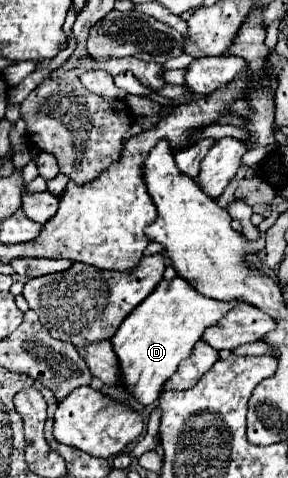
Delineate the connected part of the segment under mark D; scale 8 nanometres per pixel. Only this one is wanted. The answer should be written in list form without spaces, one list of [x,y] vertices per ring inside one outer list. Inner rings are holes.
[[[180,277],[162,281],[156,291],[122,321],[122,325],[110,339],[120,365],[118,383],[122,383],[122,387],[144,407],[152,405],[158,399],[166,379],[170,379],[170,375],[174,375],[174,371],[178,369],[178,363],[190,355],[192,347],[202,337],[202,331],[218,323],[218,319],[222,319],[226,311],[230,311],[230,307],[238,303],[240,301],[222,303],[206,299]]]

